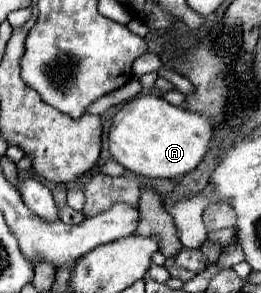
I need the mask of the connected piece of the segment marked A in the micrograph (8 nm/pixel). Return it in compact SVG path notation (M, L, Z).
M142 94L126 102L112 118L108 132L108 148L118 164L146 178L168 180L176 180L192 172L208 152L210 140L212 128L206 116L188 112L180 106L172 106L154 94Z

